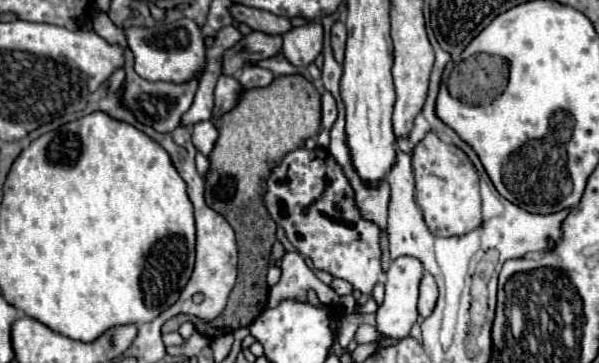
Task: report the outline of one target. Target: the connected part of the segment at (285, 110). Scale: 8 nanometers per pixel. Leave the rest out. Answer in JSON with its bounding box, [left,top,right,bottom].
[163,73,321,337]

